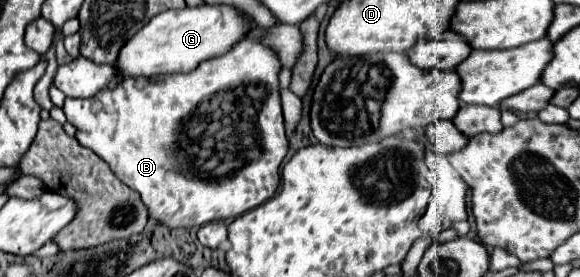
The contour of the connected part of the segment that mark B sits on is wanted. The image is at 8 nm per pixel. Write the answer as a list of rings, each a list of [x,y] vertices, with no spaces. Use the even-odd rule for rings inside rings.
[[[243,40],[243,42],[235,44],[227,54],[217,56],[217,58],[209,58],[187,74],[159,76],[159,78],[151,78],[151,80],[147,80],[147,78],[123,80],[115,88],[103,88],[101,92],[97,92],[91,98],[65,98],[63,112],[65,112],[67,120],[77,130],[77,134],[75,134],[77,142],[81,146],[89,148],[91,152],[95,152],[99,158],[103,158],[121,182],[125,182],[129,188],[133,188],[141,194],[141,200],[149,210],[149,220],[161,222],[169,228],[193,228],[193,226],[199,228],[199,226],[213,222],[213,220],[237,218],[239,214],[249,212],[251,208],[257,208],[259,204],[263,204],[275,196],[279,182],[281,182],[277,170],[287,154],[287,136],[285,136],[285,128],[283,128],[283,110],[281,110],[281,100],[279,100],[279,78],[277,78],[279,68],[281,68],[281,64],[279,64],[275,52],[271,52],[271,48],[267,48],[259,42],[253,42],[253,40]],[[213,100],[219,100],[221,108],[213,108],[211,106]],[[233,106],[237,108],[237,112],[227,110]]]

